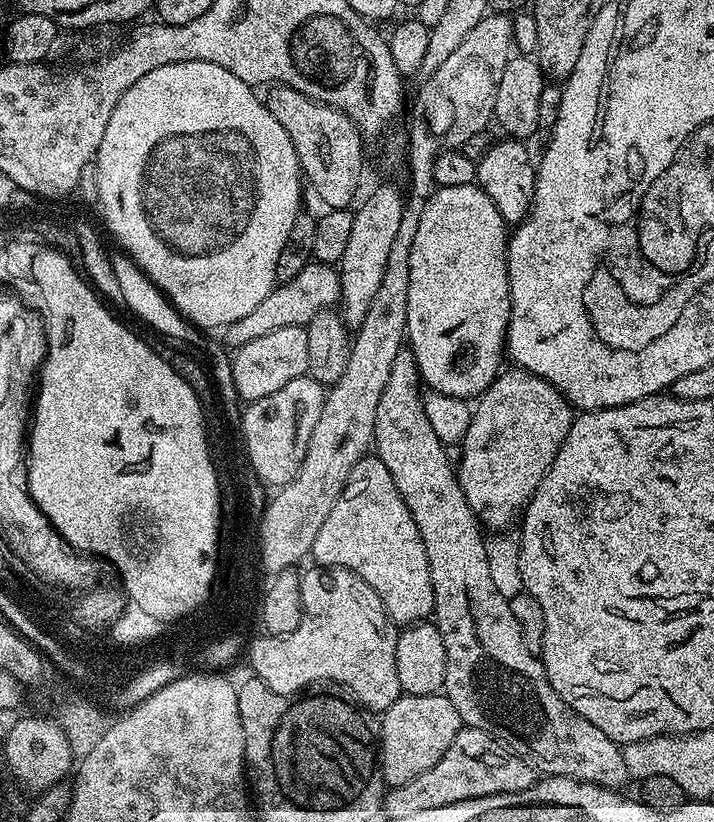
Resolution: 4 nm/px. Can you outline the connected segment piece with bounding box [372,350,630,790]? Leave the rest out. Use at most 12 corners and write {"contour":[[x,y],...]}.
{"contour":[[390,366],[375,455],[422,534],[442,689],[544,776],[619,789],[621,745],[550,686],[426,418]]}

